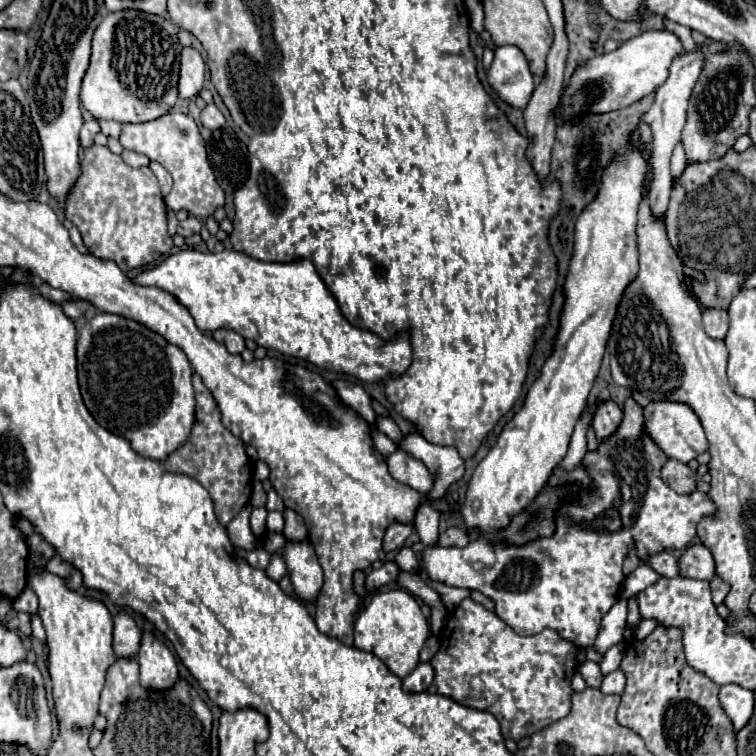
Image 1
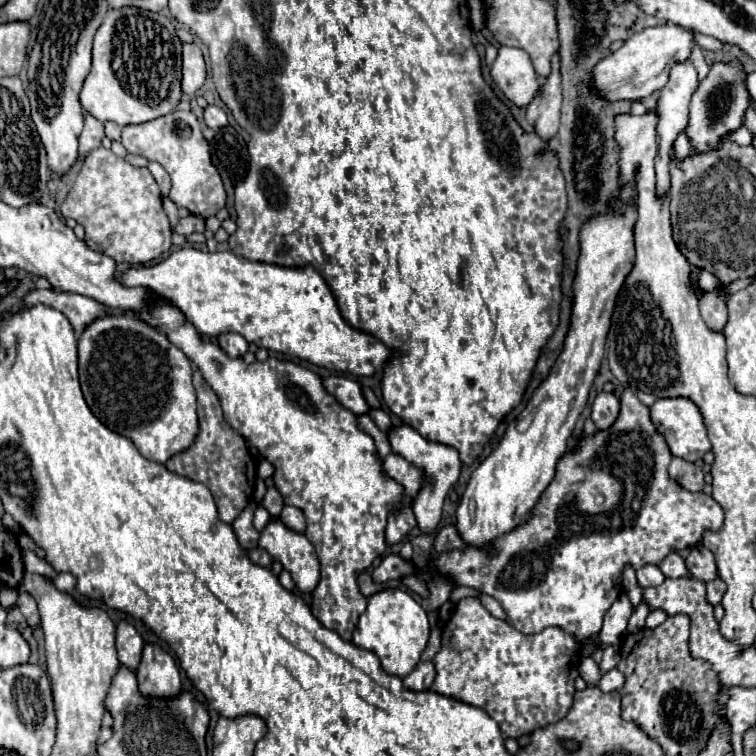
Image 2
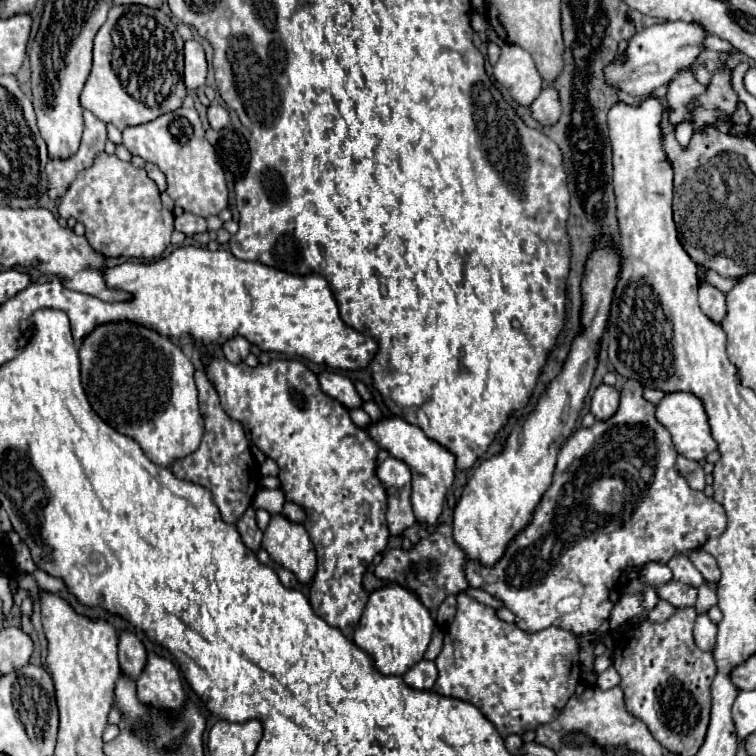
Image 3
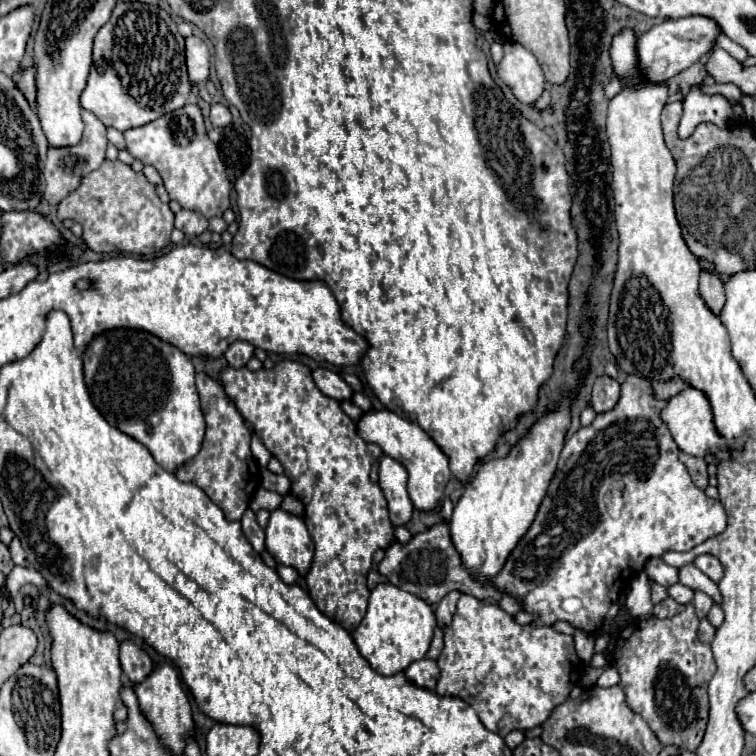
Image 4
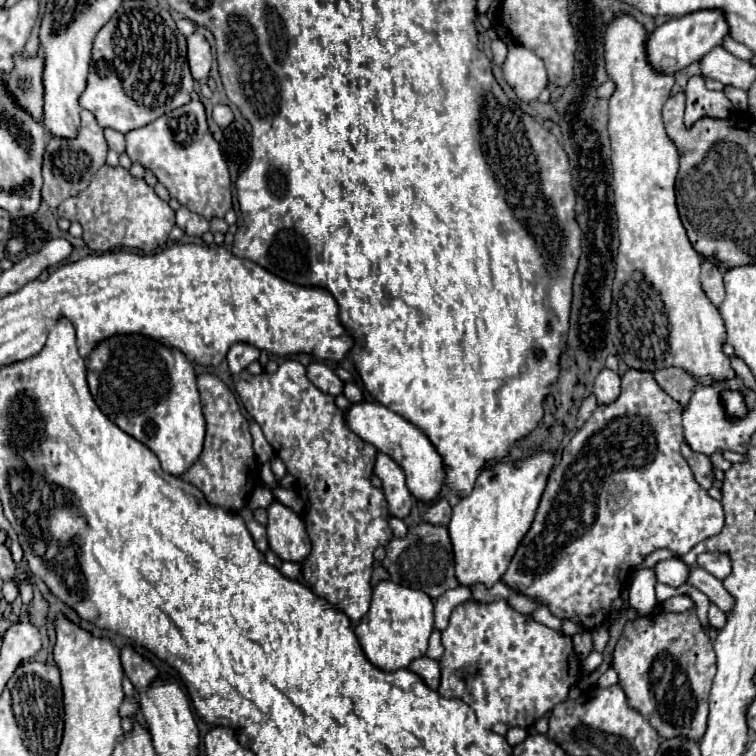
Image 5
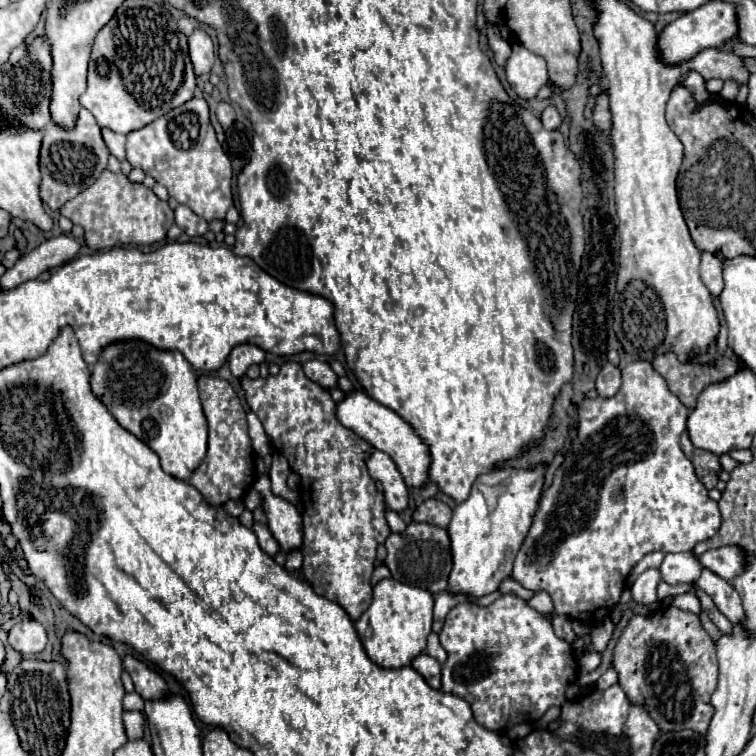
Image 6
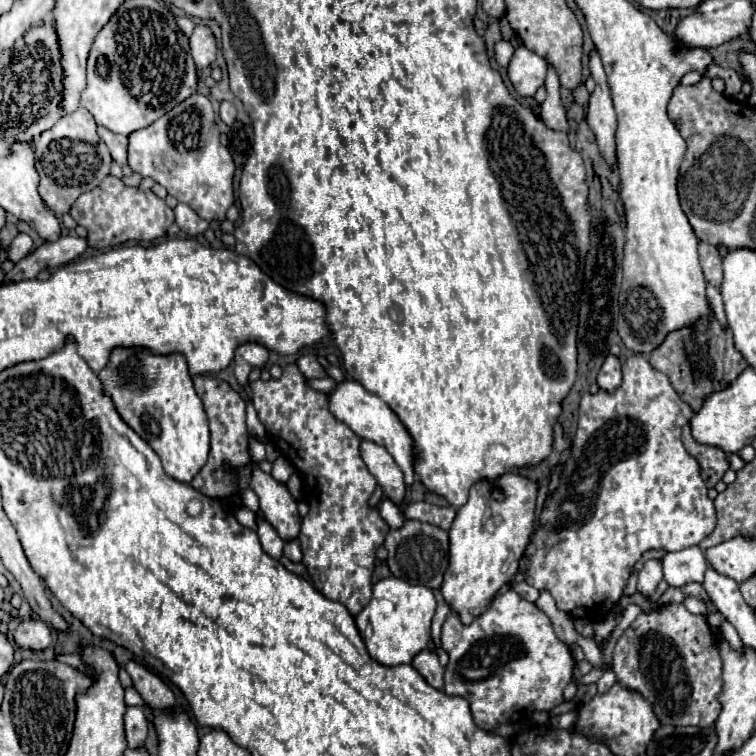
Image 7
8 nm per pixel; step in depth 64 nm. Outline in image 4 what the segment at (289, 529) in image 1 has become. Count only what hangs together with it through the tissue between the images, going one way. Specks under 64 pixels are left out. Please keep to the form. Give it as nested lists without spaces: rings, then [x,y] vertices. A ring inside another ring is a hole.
[[[286,494],[286,498],[282,500],[282,510],[290,512],[290,514],[294,514],[298,518],[304,518],[304,504],[298,498],[290,496],[290,494]]]

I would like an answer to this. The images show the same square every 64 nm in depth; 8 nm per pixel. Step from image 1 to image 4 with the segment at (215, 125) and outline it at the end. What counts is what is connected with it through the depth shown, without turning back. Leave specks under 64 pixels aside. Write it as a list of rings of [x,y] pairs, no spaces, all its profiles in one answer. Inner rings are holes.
[[[212,104],[210,122],[214,124],[214,128],[224,128],[224,126],[228,126],[228,124],[232,122],[232,116],[230,116],[228,106],[224,106],[224,104]]]

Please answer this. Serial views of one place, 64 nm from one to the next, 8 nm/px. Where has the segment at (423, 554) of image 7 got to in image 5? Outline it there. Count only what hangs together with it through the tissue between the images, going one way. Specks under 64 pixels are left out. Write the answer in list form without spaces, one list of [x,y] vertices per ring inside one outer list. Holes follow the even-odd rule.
[[[420,524],[410,530],[408,538],[404,540],[392,538],[386,546],[386,558],[382,560],[382,566],[390,574],[390,580],[394,584],[426,592],[432,600],[442,596],[446,590],[460,586],[454,574],[454,552],[452,552],[446,526]],[[430,556],[432,556],[432,562],[430,562]]]

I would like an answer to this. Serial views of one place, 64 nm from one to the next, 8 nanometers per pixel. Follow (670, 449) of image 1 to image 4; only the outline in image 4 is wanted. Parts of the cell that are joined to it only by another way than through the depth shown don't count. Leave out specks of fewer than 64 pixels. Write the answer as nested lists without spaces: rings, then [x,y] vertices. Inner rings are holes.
[[[686,388],[682,392],[678,392],[676,396],[668,398],[666,400],[666,406],[664,410],[660,412],[660,418],[666,422],[668,430],[672,432],[674,436],[674,442],[678,444],[678,448],[690,456],[698,456],[698,458],[706,458],[708,454],[712,452],[718,452],[722,450],[724,446],[732,444],[736,448],[740,448],[742,442],[738,440],[726,440],[722,436],[718,436],[714,424],[712,424],[712,410],[710,410],[710,404],[708,404],[708,398],[700,392],[700,390],[694,390],[694,388]]]

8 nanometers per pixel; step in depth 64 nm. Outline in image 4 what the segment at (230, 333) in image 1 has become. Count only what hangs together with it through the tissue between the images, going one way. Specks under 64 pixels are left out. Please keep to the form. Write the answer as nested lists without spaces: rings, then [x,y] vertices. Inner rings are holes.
[[[238,340],[238,342],[232,342],[228,346],[228,350],[224,352],[224,358],[228,360],[228,364],[232,368],[242,368],[252,358],[252,354],[254,354],[254,346],[244,342],[244,340]]]

